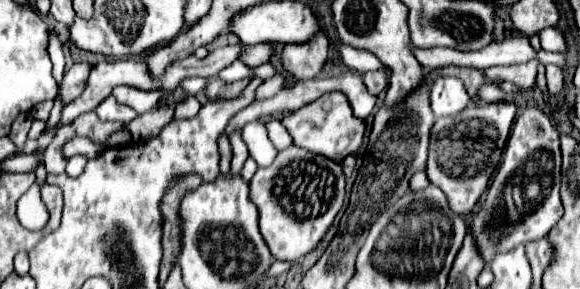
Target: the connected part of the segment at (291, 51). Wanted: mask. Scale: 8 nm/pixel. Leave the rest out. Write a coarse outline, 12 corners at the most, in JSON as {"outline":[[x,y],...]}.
{"outline":[[328,38],[284,46],[284,68],[314,78],[328,60]]}

